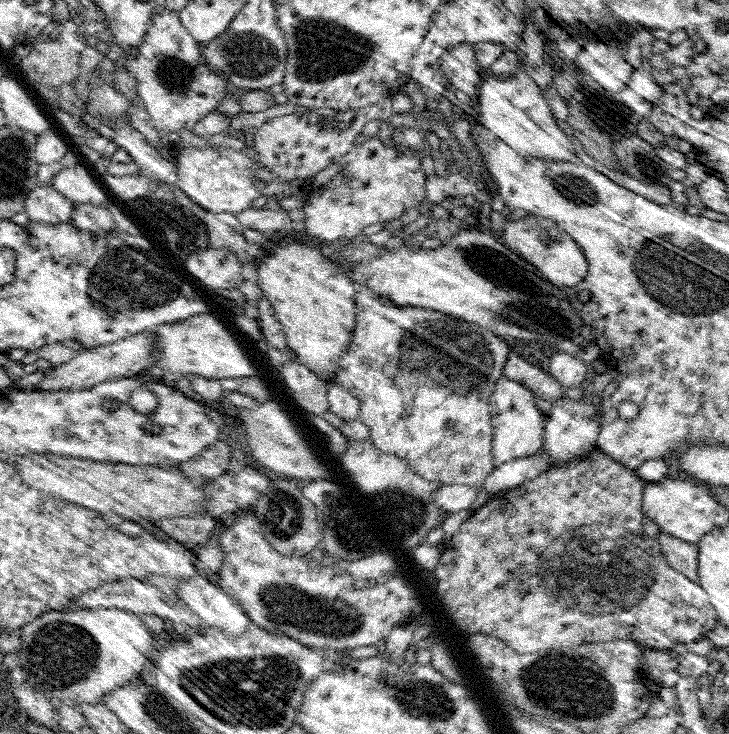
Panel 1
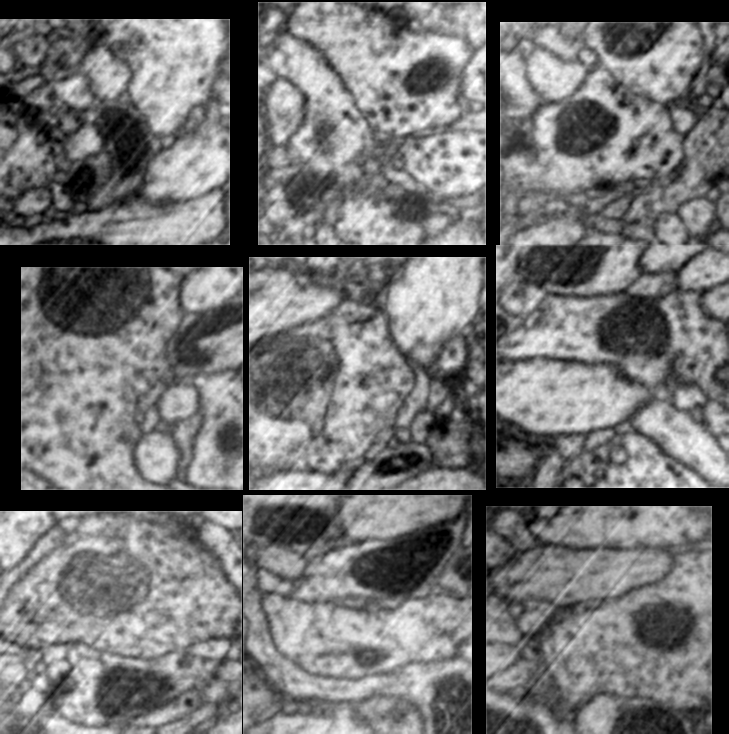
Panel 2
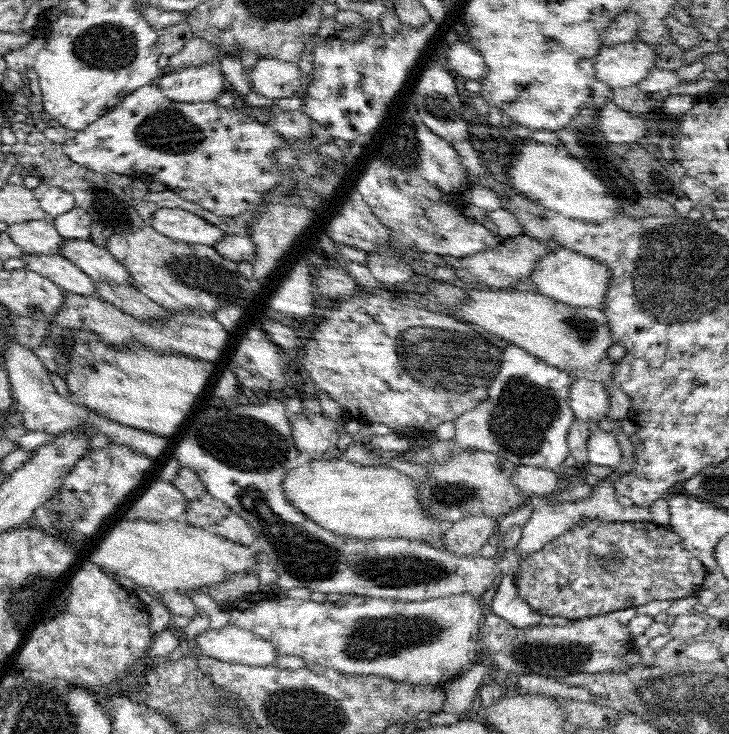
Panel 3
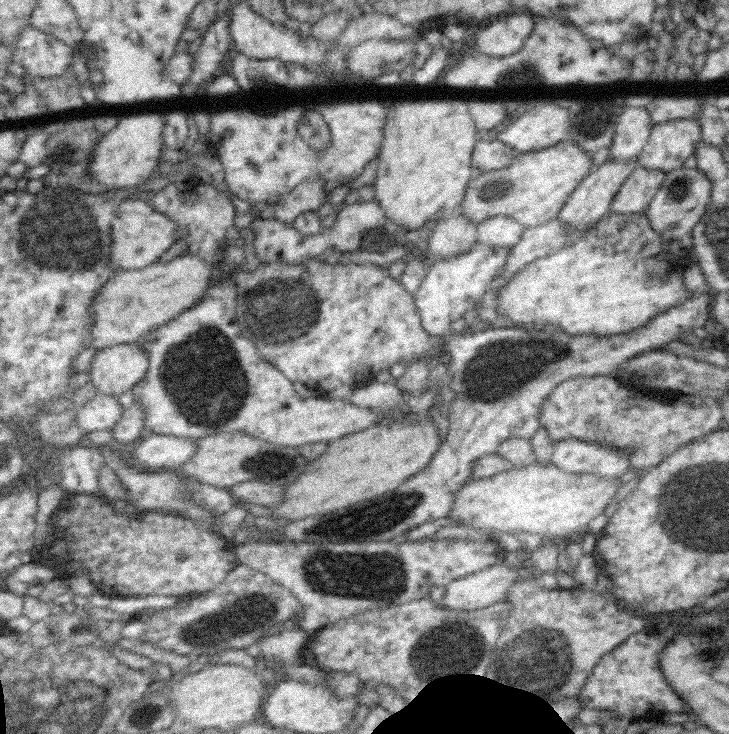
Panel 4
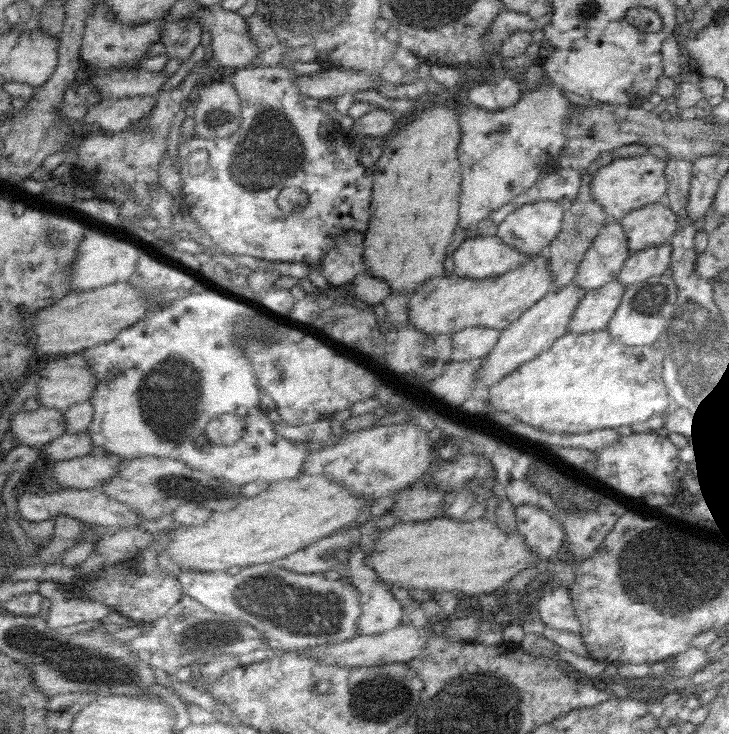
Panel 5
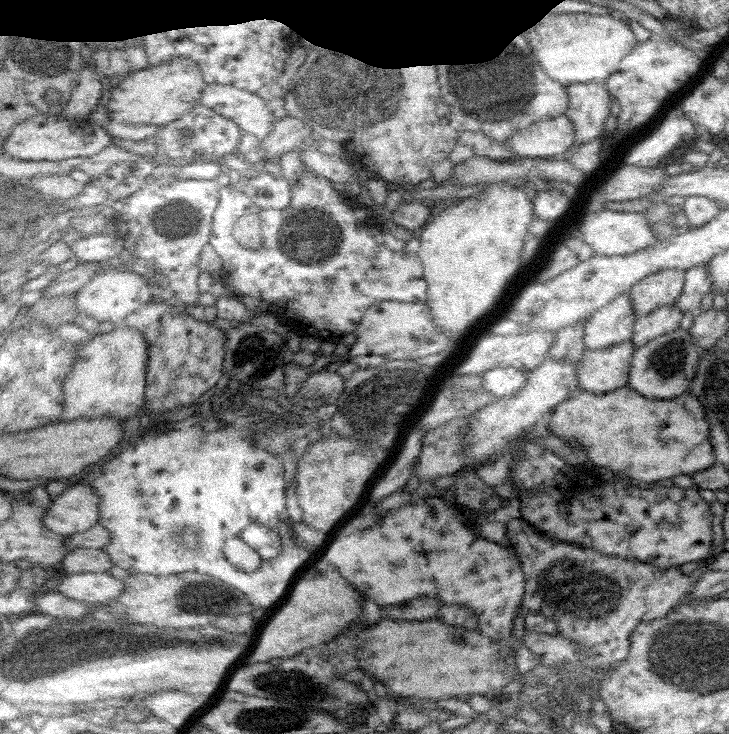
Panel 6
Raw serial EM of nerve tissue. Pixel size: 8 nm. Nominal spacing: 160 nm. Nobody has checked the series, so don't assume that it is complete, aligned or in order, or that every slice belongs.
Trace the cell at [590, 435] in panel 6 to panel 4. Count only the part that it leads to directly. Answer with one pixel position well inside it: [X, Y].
[616, 279]

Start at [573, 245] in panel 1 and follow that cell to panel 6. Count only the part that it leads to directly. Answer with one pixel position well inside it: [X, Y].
[112, 374]

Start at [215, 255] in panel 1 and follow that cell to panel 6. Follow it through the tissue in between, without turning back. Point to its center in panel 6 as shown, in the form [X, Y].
[503, 381]

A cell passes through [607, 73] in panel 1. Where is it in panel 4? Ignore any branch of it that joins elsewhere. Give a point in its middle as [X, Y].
[40, 55]

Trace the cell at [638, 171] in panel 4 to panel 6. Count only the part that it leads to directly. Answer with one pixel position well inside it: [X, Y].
[598, 371]

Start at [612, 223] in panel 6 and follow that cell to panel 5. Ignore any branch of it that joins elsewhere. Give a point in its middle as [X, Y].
[626, 184]

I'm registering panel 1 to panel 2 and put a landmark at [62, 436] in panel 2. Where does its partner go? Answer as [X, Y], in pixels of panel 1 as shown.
[693, 415]

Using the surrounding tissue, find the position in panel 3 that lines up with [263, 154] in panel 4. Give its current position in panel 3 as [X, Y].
[425, 217]

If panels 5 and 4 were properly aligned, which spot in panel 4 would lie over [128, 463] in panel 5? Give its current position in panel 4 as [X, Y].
[163, 446]

